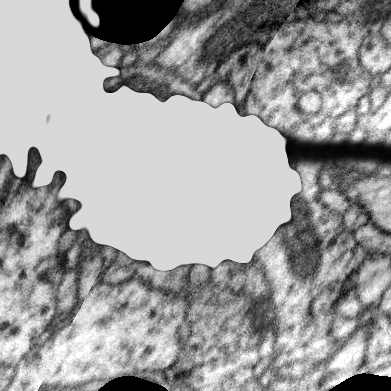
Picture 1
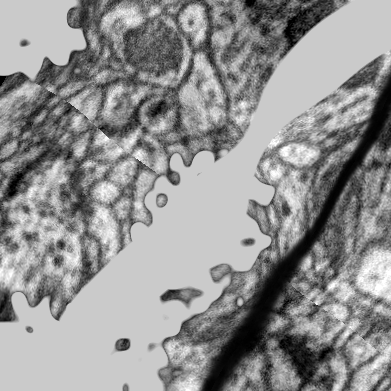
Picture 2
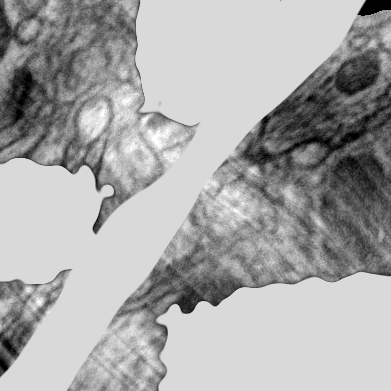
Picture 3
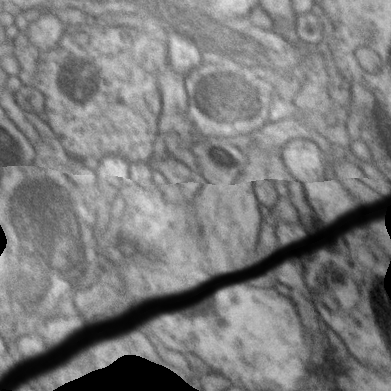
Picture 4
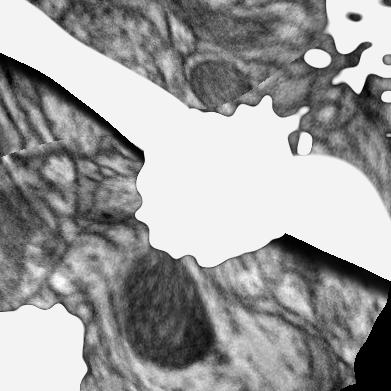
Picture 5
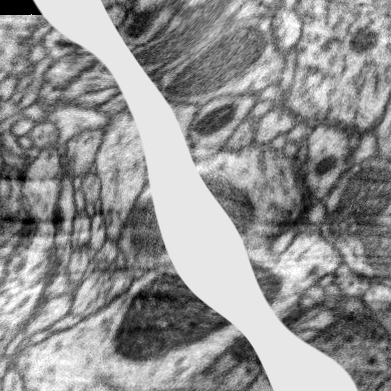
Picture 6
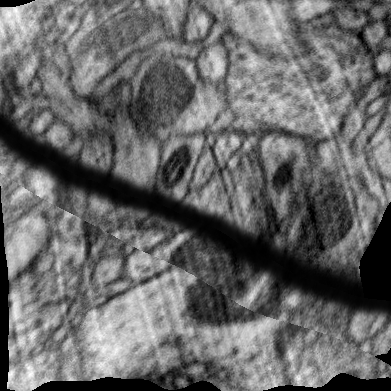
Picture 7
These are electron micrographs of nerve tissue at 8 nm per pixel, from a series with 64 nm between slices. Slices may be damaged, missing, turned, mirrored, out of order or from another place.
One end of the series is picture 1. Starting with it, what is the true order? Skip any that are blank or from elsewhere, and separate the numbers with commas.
1, 2, 3, 4, 5, 6, 7

